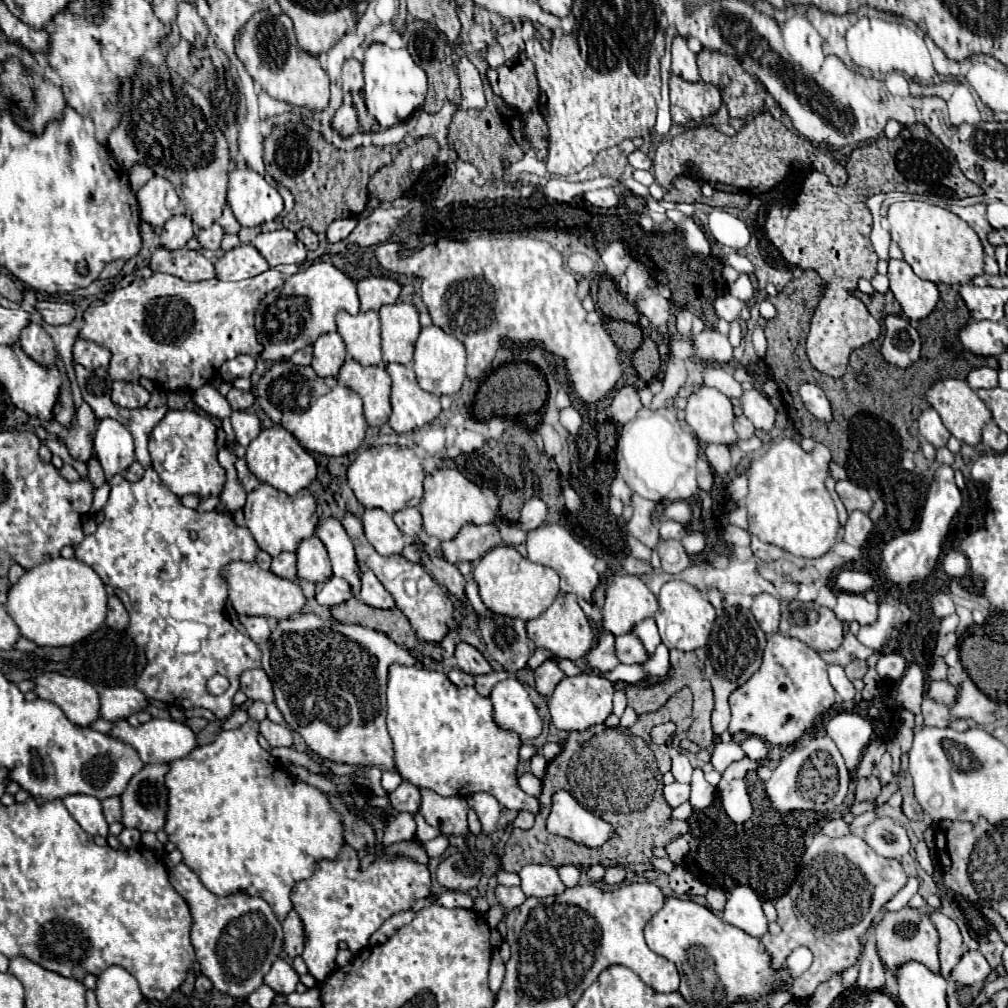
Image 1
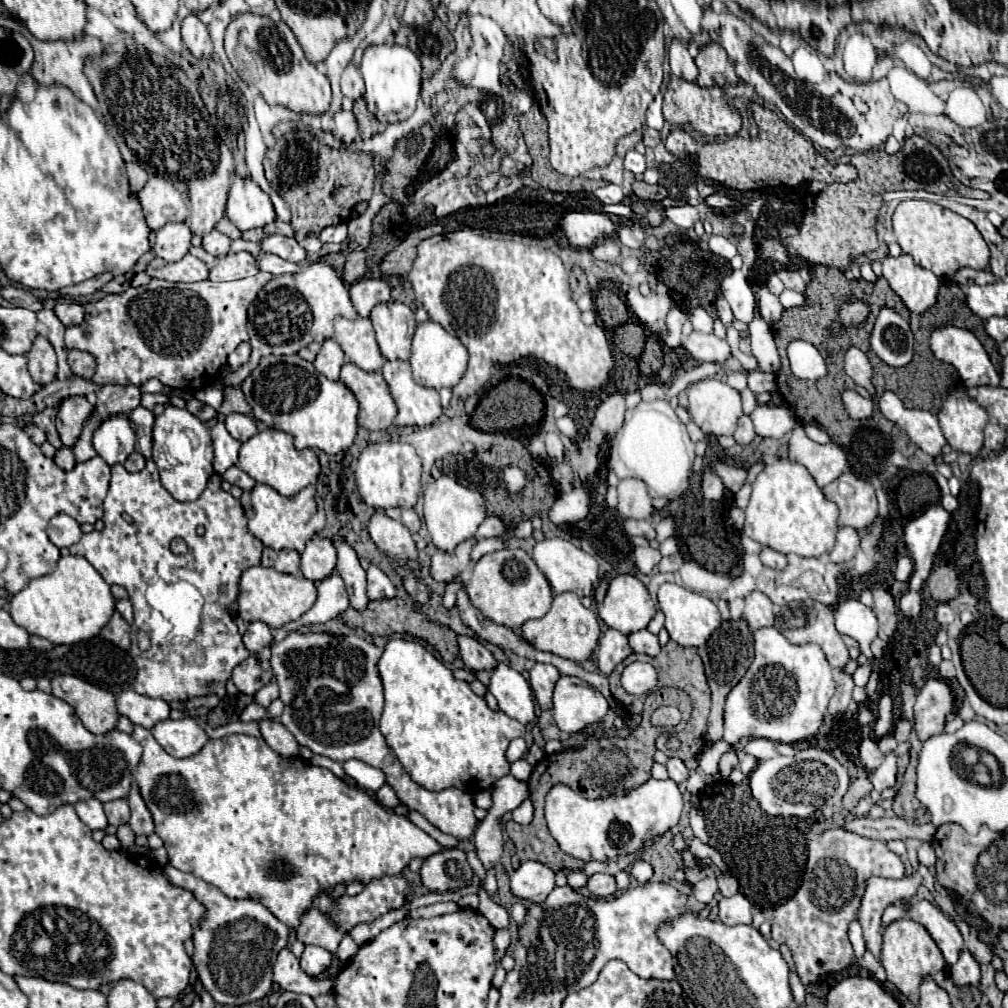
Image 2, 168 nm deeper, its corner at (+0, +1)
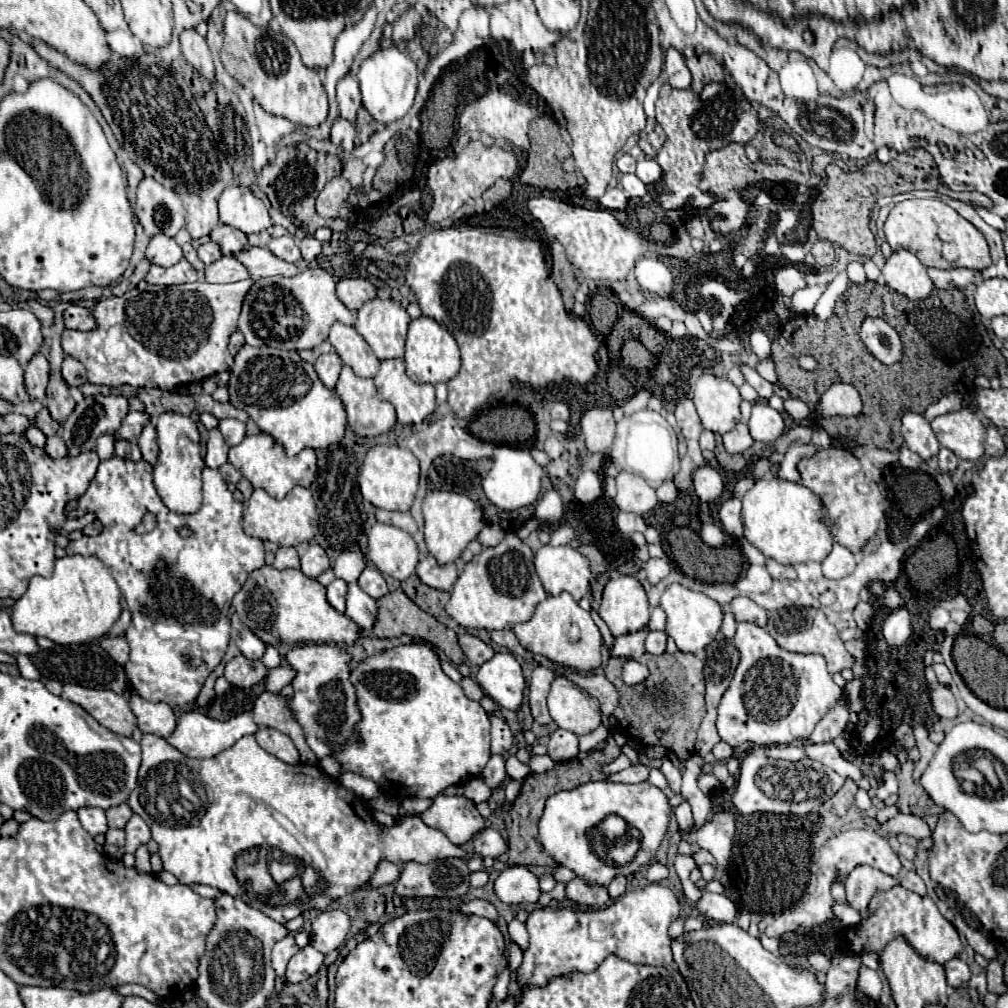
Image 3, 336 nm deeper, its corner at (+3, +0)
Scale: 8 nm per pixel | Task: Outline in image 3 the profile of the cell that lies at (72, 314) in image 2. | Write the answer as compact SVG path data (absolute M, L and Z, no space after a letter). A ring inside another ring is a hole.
M69 305L63 313L63 321L67 329L77 329L77 331L91 331L95 327L95 319L91 311L79 305Z

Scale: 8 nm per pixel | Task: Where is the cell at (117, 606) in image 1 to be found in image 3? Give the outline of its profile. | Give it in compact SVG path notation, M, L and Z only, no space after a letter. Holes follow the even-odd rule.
M123 635L119 637L103 637L101 639L101 647L119 663L119 665L125 665L127 659L129 659L129 645L127 645L127 639Z

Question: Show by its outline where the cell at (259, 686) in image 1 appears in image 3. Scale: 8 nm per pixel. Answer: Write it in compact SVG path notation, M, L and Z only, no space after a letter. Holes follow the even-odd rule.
M237 655L233 661L225 665L225 679L235 687L253 687L263 681L267 675L267 667L263 661L251 661L243 655Z

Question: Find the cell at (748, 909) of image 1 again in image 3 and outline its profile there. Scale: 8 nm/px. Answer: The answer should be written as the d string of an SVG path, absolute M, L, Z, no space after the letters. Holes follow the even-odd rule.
M703 891L701 901L697 903L697 909L717 923L737 923L737 907L735 903L725 895L713 895Z

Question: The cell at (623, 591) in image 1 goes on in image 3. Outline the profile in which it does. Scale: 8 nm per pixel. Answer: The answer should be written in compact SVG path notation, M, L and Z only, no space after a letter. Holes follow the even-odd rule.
M631 575L609 579L599 615L615 637L643 629L649 621L649 603L643 585Z

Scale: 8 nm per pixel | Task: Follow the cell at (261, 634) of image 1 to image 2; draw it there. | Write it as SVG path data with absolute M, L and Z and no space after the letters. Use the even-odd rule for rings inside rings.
M252 622L252 624L248 624L248 630L242 636L242 642L250 652L256 654L264 646L272 644L272 630L266 628L266 624L262 624L262 622Z

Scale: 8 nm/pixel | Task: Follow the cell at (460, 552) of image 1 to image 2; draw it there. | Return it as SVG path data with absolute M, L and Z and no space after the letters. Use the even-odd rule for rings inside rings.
M474 538L458 544L454 552L436 552L430 562L430 574L436 582L450 582L454 576L462 574L470 562L470 550L476 544Z

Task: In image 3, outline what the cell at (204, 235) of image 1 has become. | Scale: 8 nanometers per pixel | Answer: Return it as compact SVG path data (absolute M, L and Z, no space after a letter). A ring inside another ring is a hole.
M207 241L207 243L203 243L199 249L197 249L197 253L199 253L199 259L207 265L207 263L213 263L213 261L217 261L219 257L221 257L221 249L219 249L219 245L215 243L215 241Z

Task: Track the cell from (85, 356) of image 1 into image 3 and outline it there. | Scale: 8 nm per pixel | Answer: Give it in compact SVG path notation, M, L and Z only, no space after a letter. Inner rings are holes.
M65 357L63 361L63 379L67 381L69 387L79 387L83 383L87 383L87 369L85 365L75 359L75 357Z

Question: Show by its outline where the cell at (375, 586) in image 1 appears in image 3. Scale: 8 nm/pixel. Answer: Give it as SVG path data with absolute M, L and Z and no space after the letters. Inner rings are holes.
M371 565L363 569L363 573L361 573L361 577L359 577L357 583L359 583L361 589L363 589L367 595L371 595L373 599L379 599L379 597L387 595L387 583L385 583L383 575L379 573L379 569L373 569Z

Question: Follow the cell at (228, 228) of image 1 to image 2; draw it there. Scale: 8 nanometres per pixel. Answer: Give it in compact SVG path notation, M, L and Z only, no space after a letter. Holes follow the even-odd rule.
M226 216L218 222L216 230L218 230L218 232L222 232L222 234L226 234L226 236L228 236L228 238L232 238L232 240L240 238L240 234L242 234L242 232L240 232L240 230L238 230L238 228L236 228L236 226L226 218Z

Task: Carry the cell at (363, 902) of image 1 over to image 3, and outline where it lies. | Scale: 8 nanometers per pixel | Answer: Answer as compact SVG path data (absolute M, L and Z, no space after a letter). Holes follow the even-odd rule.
M303 947L299 949L299 953L295 953L289 961L287 967L287 981L289 983L301 983L307 981L309 977L313 977L319 967L323 965L323 957L317 949L313 947Z

